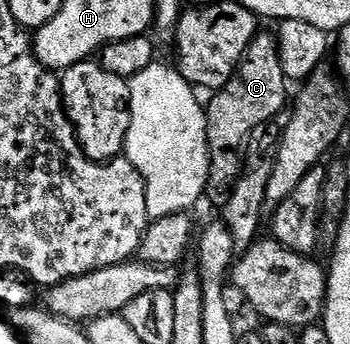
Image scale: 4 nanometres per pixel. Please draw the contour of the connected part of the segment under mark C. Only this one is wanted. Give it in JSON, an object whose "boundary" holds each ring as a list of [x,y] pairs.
{"boundary":[[[261,30],[250,41],[250,45],[248,46],[248,48],[246,49],[246,53],[244,54],[244,60],[241,61],[240,66],[236,69],[236,72],[232,74],[232,80],[230,80],[230,82],[224,87],[219,88],[219,90],[217,90],[215,94],[213,94],[216,96],[214,96],[213,99],[210,101],[207,100],[206,103],[206,114],[208,116],[208,152],[212,155],[212,169],[208,174],[208,190],[206,192],[207,198],[209,200],[212,198],[213,201],[217,203],[217,205],[223,205],[227,203],[229,197],[231,197],[232,195],[232,189],[233,187],[235,187],[237,179],[241,178],[242,168],[245,166],[246,163],[245,156],[242,154],[242,152],[245,150],[244,142],[246,142],[252,134],[253,138],[253,136],[255,136],[257,132],[259,132],[261,128],[263,128],[265,125],[268,125],[268,123],[271,124],[273,120],[275,120],[276,116],[281,114],[281,112],[285,110],[286,104],[289,102],[290,99],[290,91],[288,95],[288,86],[290,86],[290,80],[288,79],[286,73],[283,71],[282,57],[280,56],[279,41],[277,39],[277,36],[273,34],[273,32],[271,35],[270,32]]]}

